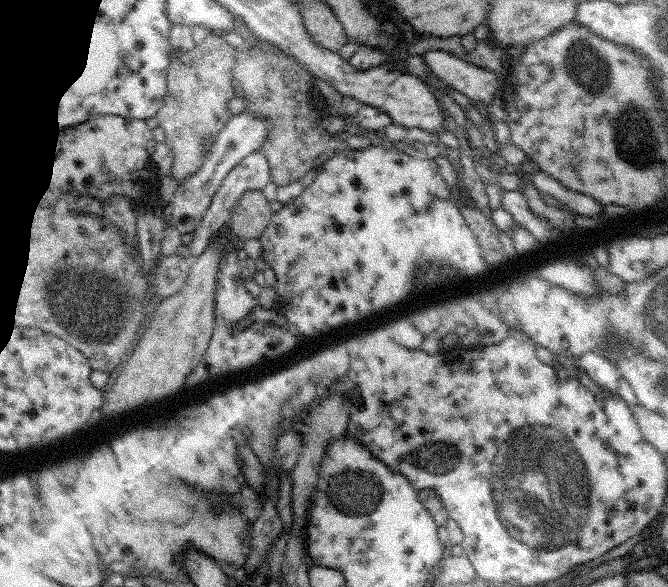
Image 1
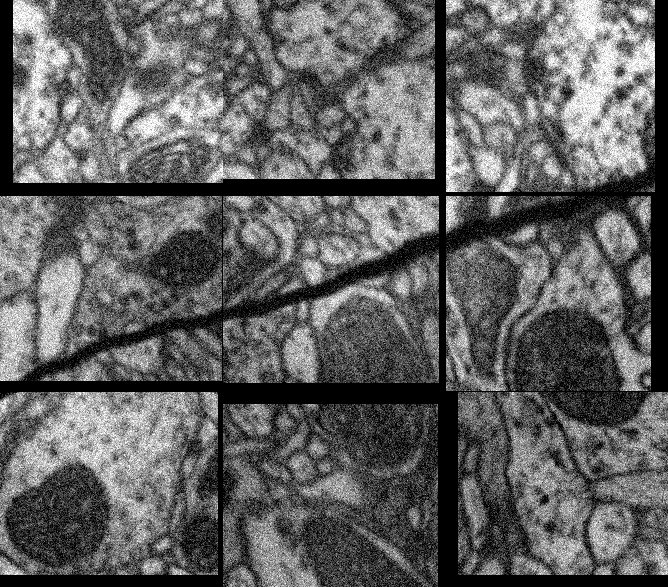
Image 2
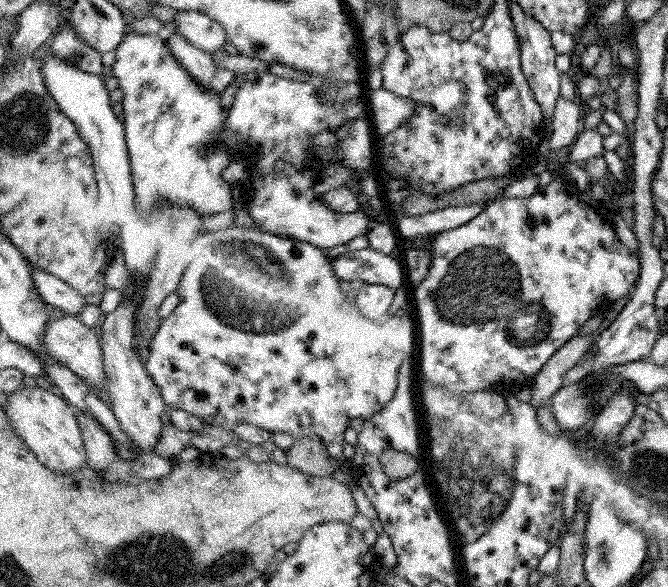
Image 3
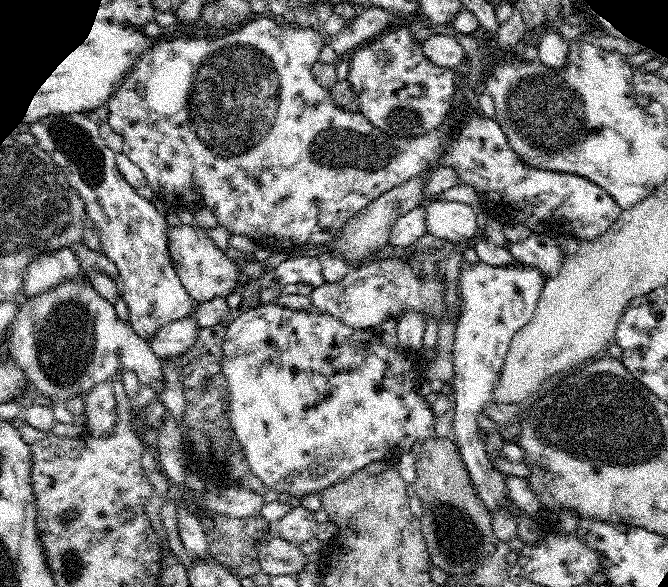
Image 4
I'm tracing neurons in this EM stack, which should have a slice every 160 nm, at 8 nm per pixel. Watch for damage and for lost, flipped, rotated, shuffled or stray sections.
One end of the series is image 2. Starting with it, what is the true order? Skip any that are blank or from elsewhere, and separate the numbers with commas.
2, 4, 1, 3

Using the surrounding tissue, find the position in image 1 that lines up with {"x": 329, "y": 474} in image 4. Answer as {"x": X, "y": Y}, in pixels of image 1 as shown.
{"x": 351, "y": 182}

